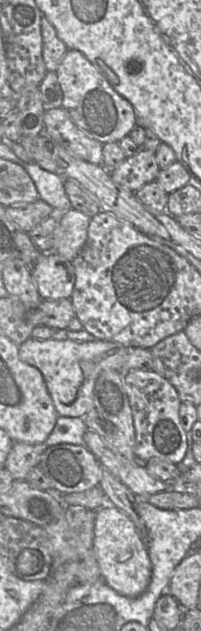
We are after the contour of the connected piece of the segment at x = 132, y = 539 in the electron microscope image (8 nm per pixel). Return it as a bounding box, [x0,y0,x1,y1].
[93,505,152,598]

